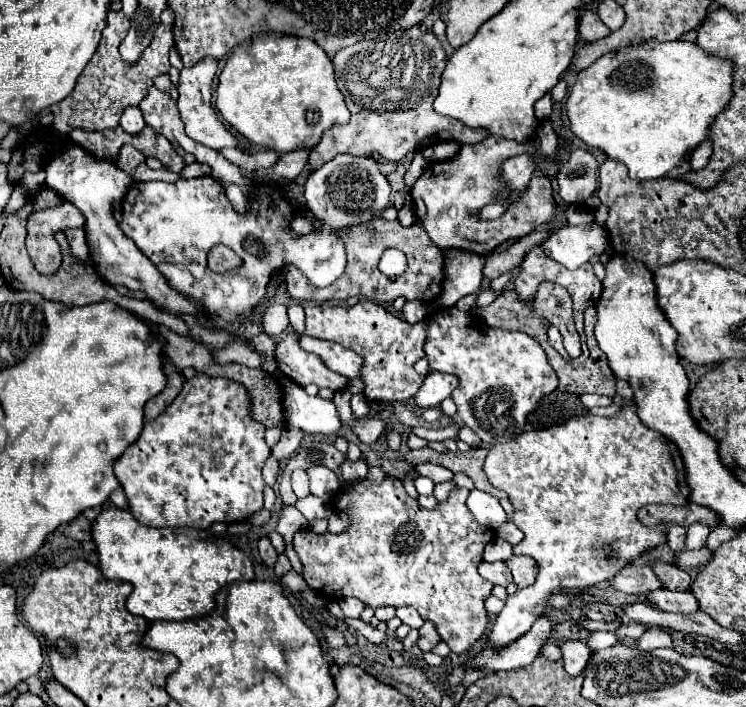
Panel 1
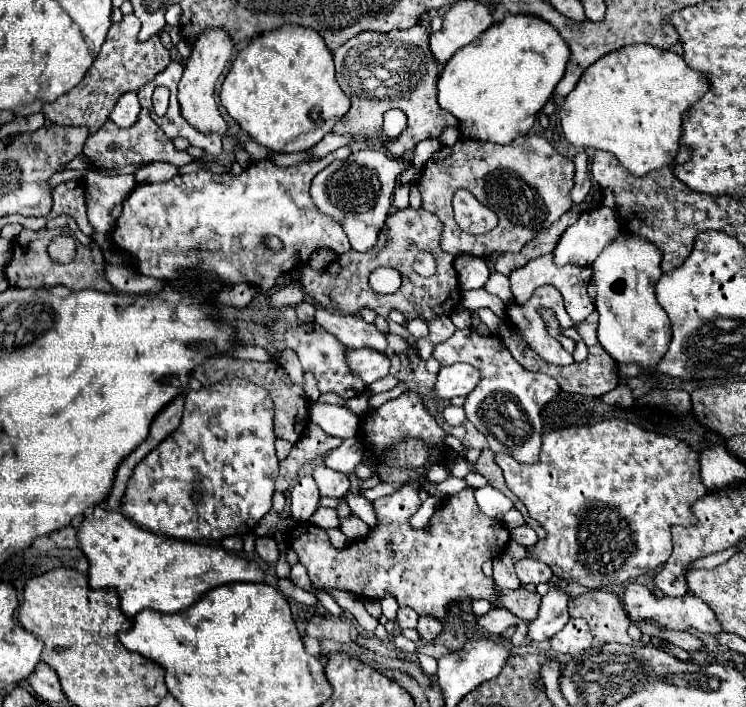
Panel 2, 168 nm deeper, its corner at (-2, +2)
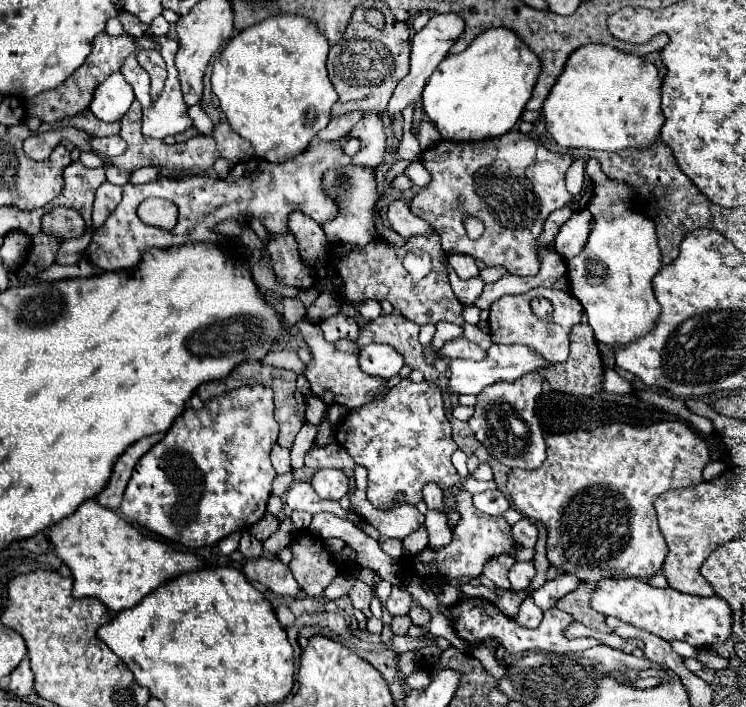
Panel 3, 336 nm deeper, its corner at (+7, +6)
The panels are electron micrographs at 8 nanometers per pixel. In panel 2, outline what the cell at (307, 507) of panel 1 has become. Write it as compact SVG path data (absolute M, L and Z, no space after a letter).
M318 508L318 510L312 514L310 522L312 522L312 524L318 524L318 526L324 528L324 530L328 530L328 528L338 528L338 526L340 526L340 520L338 520L338 516L336 516L336 510L332 510L332 508Z

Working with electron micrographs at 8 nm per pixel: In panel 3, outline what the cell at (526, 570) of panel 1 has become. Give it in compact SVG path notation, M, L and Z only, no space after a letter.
M515 562L509 570L509 580L513 590L525 590L529 588L531 580L535 576L535 568L531 562Z

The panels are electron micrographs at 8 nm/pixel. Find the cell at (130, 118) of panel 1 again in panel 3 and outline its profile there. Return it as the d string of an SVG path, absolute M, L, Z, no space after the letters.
M121 72L109 76L103 84L97 86L89 110L103 122L119 122L135 100L131 86L125 82Z

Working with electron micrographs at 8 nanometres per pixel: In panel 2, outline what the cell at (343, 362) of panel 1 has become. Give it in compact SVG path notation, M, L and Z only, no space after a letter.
M358 348L348 352L348 364L356 376L366 380L366 384L372 384L390 372L390 358L384 352L370 350L370 348Z

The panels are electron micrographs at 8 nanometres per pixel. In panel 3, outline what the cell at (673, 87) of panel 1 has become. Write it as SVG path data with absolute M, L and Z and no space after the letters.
M581 46L569 56L563 74L543 104L547 132L561 148L607 152L651 148L665 120L661 112L661 86L663 78L651 60L613 46Z

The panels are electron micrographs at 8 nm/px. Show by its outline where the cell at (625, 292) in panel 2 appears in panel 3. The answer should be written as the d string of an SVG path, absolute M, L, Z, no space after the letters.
M607 180L605 184L597 186L595 196L589 202L589 210L595 212L589 240L579 256L575 256L571 262L567 260L571 294L583 304L583 308L589 316L589 326L593 328L595 340L599 344L607 344L613 348L625 346L625 344L635 342L635 340L643 338L645 334L649 334L653 330L653 326L657 324L659 312L661 312L661 306L655 300L653 288L651 288L651 280L661 268L661 254L659 254L659 246L657 246L655 228L647 216L631 210L631 204L629 204L631 196L633 196L633 190L627 184L621 184L615 180Z

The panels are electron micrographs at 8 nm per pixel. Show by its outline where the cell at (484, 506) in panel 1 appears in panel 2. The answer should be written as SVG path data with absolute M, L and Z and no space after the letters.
M484 486L484 488L478 488L476 490L476 502L480 506L480 510L486 514L486 516L492 516L492 518L502 518L508 510L514 508L512 500L506 498L500 490L492 488L492 486Z

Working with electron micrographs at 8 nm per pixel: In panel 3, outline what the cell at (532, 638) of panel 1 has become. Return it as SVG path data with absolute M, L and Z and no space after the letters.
M561 574L553 580L547 580L539 590L533 592L533 600L541 610L549 610L557 604L559 598L563 598L565 594L573 592L577 588L581 580L577 580L577 576L571 574Z

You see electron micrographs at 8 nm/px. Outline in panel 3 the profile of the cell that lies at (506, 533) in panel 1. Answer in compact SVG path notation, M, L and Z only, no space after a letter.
M521 518L513 526L513 538L515 538L517 544L521 544L525 548L533 548L535 542L537 542L537 528L527 518Z

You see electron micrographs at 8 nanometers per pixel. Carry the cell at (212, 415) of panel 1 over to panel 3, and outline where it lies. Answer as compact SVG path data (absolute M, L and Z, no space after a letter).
M241 386L207 400L201 410L187 406L183 414L175 418L165 438L137 462L123 494L121 512L147 530L189 548L211 546L231 532L247 530L265 514L271 482L277 474L269 462L277 432L279 424L273 418L273 392L267 386Z

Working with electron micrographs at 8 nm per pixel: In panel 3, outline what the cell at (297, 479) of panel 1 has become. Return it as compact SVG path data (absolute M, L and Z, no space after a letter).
M303 480L293 482L293 486L285 492L285 504L287 504L291 510L305 510L305 512L309 512L309 514L331 512L331 514L335 514L335 516L349 518L354 524L361 521L359 515L353 514L353 512L349 512L349 510L345 510L345 508L341 508L339 502L319 498L319 496L315 494L313 486L311 486L309 482L303 482Z

